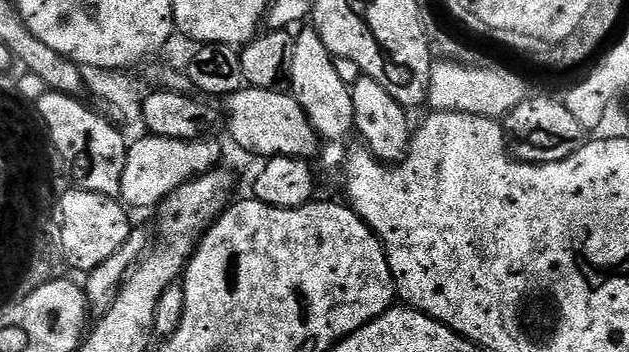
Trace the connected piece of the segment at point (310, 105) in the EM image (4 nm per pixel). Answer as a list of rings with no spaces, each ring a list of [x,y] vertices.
[[[305,26],[296,33],[295,58],[291,62],[287,84],[291,95],[297,99],[299,106],[303,106],[309,125],[322,141],[341,140],[355,128],[353,93],[350,85],[345,84],[343,78],[339,78],[339,70],[335,70],[333,65],[334,59],[327,46],[323,46],[323,38],[319,38],[316,28]]]

